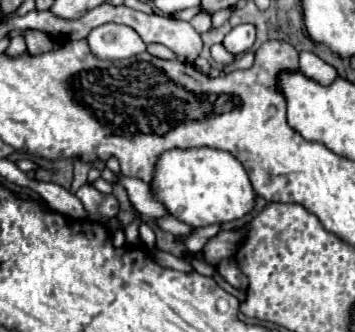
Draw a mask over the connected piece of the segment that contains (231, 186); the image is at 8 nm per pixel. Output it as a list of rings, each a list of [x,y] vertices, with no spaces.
[[[213,148],[165,152],[157,162],[151,190],[155,198],[165,204],[171,216],[195,228],[241,220],[255,210],[257,200],[257,194],[253,192],[249,176],[241,162],[229,152]]]

